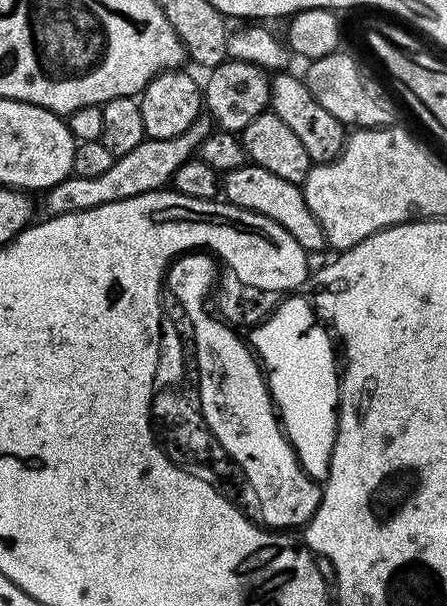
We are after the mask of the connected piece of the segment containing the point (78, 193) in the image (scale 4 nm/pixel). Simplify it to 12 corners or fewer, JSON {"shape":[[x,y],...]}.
{"shape":[[214,122],[151,137],[103,175],[72,175],[44,190],[46,214],[154,193],[194,160]]}

